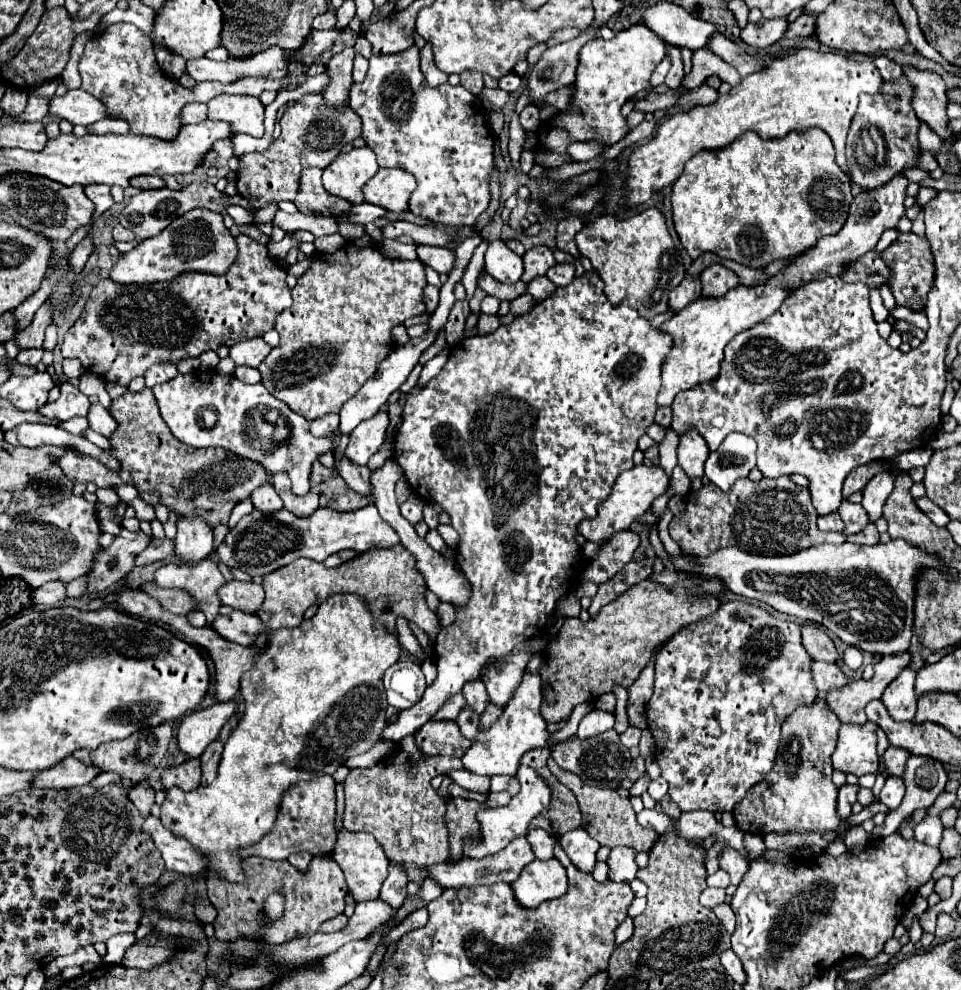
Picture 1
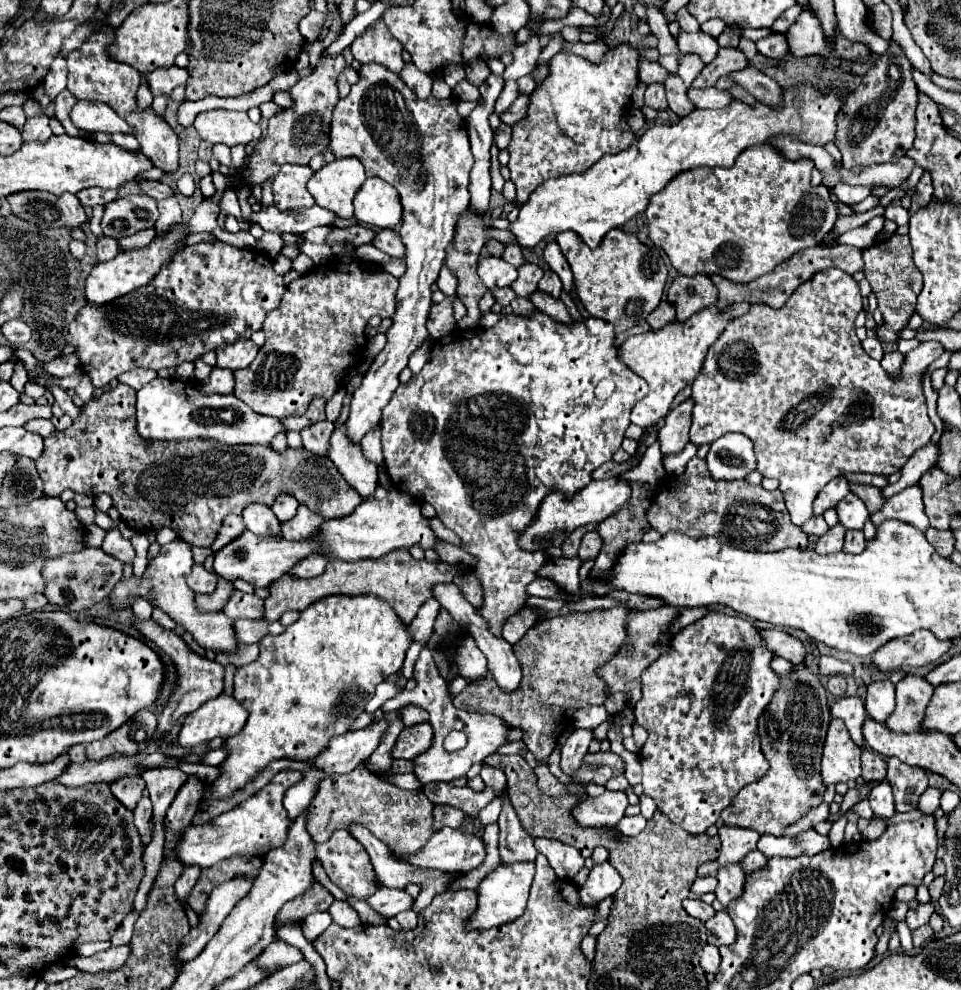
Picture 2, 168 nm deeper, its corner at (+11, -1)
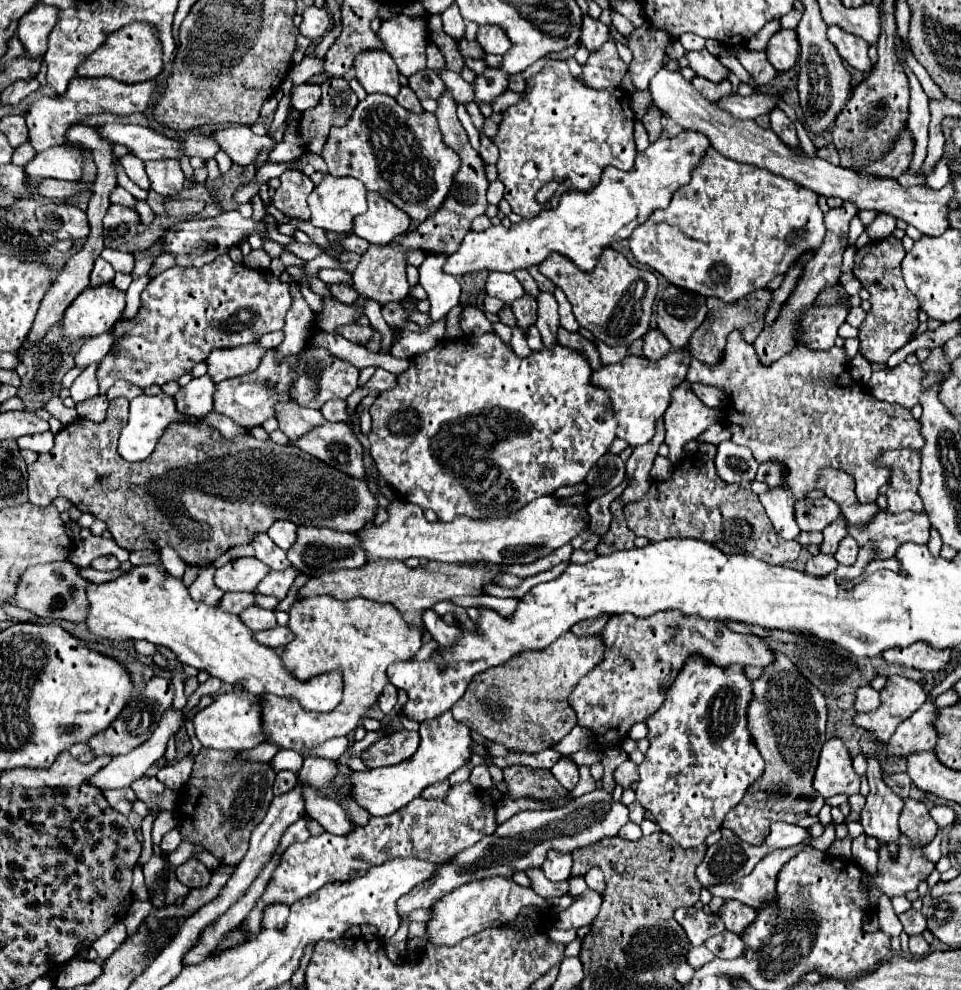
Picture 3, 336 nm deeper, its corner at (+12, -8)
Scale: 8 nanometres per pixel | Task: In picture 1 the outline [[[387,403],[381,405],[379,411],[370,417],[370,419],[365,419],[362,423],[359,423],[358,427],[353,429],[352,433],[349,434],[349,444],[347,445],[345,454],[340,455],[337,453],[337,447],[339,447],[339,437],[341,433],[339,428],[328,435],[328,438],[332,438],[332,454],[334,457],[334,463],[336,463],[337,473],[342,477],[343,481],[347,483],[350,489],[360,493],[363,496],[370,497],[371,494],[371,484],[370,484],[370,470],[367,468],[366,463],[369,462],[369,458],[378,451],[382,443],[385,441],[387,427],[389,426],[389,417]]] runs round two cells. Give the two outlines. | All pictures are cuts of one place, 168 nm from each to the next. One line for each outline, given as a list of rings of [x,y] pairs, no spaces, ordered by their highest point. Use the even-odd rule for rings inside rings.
[[[387,403],[381,405],[375,415],[359,423],[349,434],[349,444],[344,453],[353,463],[366,465],[385,441],[385,432],[390,423],[387,407]]]
[[[339,428],[328,435],[328,438],[332,438],[332,454],[334,457],[334,463],[336,463],[337,473],[342,477],[343,481],[347,483],[350,489],[360,493],[363,496],[370,497],[371,484],[370,484],[370,470],[366,465],[359,465],[353,463],[346,454],[340,455],[337,453],[337,447],[339,447],[339,437],[341,433]]]

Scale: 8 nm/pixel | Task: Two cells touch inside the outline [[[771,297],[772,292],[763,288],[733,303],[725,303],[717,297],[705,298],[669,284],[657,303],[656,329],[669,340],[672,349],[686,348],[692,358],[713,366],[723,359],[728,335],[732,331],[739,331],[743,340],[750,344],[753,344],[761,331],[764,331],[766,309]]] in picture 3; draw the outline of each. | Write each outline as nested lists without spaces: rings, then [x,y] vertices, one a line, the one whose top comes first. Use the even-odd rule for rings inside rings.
[[[669,284],[657,303],[657,328],[672,349],[684,349],[708,312],[706,298]]]
[[[763,288],[751,292],[750,295],[745,295],[745,297],[733,303],[725,303],[717,297],[706,298],[707,316],[702,325],[689,338],[686,345],[687,351],[690,351],[692,358],[699,360],[700,363],[713,366],[723,359],[728,335],[732,331],[739,331],[746,343],[753,344],[761,331],[764,331],[766,309],[770,304],[771,297],[772,292]]]

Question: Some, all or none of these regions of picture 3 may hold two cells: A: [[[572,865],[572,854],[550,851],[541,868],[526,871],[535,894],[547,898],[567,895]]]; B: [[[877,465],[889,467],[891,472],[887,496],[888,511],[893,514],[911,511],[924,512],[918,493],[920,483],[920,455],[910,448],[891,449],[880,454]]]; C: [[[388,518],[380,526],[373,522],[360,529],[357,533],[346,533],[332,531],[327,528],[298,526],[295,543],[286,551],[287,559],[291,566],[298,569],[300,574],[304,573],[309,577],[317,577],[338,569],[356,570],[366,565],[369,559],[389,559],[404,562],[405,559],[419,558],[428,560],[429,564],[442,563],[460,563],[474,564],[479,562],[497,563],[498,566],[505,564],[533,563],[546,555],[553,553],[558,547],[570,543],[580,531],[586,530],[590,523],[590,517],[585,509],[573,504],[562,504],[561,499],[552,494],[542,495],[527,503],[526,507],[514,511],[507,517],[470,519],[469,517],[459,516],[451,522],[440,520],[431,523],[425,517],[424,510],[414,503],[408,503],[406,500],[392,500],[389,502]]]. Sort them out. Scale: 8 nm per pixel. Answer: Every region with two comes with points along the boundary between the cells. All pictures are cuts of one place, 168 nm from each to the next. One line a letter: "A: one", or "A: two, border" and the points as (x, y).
A: two, border (540, 868), (544, 876), (549, 880), (567, 880)
B: one
C: two, border (355, 534), (358, 536), (363, 551), (369, 558)

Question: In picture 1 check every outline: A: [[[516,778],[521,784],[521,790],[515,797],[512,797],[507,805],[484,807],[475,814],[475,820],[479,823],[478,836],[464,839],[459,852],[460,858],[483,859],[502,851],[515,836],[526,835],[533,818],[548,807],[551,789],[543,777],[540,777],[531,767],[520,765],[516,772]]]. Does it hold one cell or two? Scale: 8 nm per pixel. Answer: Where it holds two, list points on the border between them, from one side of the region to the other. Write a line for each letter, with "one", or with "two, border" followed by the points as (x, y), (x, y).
A: one

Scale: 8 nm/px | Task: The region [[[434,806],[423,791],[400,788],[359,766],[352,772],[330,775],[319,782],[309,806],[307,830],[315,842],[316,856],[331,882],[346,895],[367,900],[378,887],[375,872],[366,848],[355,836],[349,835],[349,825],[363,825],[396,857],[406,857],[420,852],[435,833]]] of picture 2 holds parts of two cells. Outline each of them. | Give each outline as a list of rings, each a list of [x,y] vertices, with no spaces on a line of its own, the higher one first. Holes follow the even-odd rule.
[[[359,766],[352,772],[330,775],[319,782],[309,806],[307,830],[315,843],[323,843],[336,830],[349,830],[349,825],[354,824],[363,825],[401,858],[420,852],[432,838],[435,833],[434,806],[423,791],[400,788]]]
[[[336,830],[327,842],[315,843],[315,852],[328,878],[346,895],[358,900],[367,900],[376,892],[378,885],[375,882],[375,872],[370,855],[355,836],[349,835],[349,830]]]

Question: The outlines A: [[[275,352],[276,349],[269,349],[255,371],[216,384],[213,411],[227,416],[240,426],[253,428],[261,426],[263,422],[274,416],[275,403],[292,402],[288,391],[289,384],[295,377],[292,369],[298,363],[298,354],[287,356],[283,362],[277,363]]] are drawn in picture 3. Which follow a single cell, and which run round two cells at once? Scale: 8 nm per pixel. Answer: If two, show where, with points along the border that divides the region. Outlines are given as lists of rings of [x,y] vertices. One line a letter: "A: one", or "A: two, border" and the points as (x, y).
A: one

